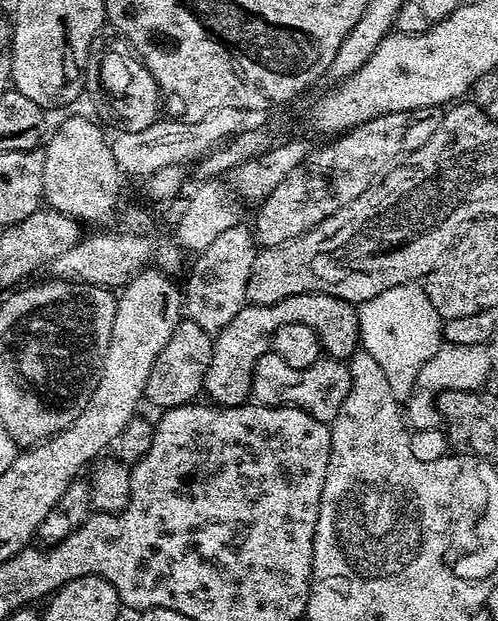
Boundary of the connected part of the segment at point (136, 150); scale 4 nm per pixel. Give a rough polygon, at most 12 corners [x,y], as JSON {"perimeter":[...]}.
{"perimeter":[[220,107],[196,123],[159,119],[119,132],[110,150],[127,178],[185,166],[251,124]]}

